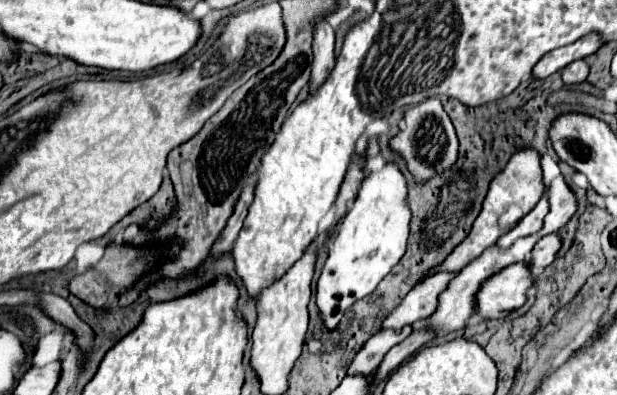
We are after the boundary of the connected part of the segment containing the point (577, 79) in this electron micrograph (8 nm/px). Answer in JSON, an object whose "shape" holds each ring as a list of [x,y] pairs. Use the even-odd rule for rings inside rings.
{"shape":[[[576,60],[576,62],[568,64],[562,72],[562,80],[564,80],[566,86],[580,84],[580,82],[586,80],[586,76],[588,76],[588,64],[584,60]]]}

